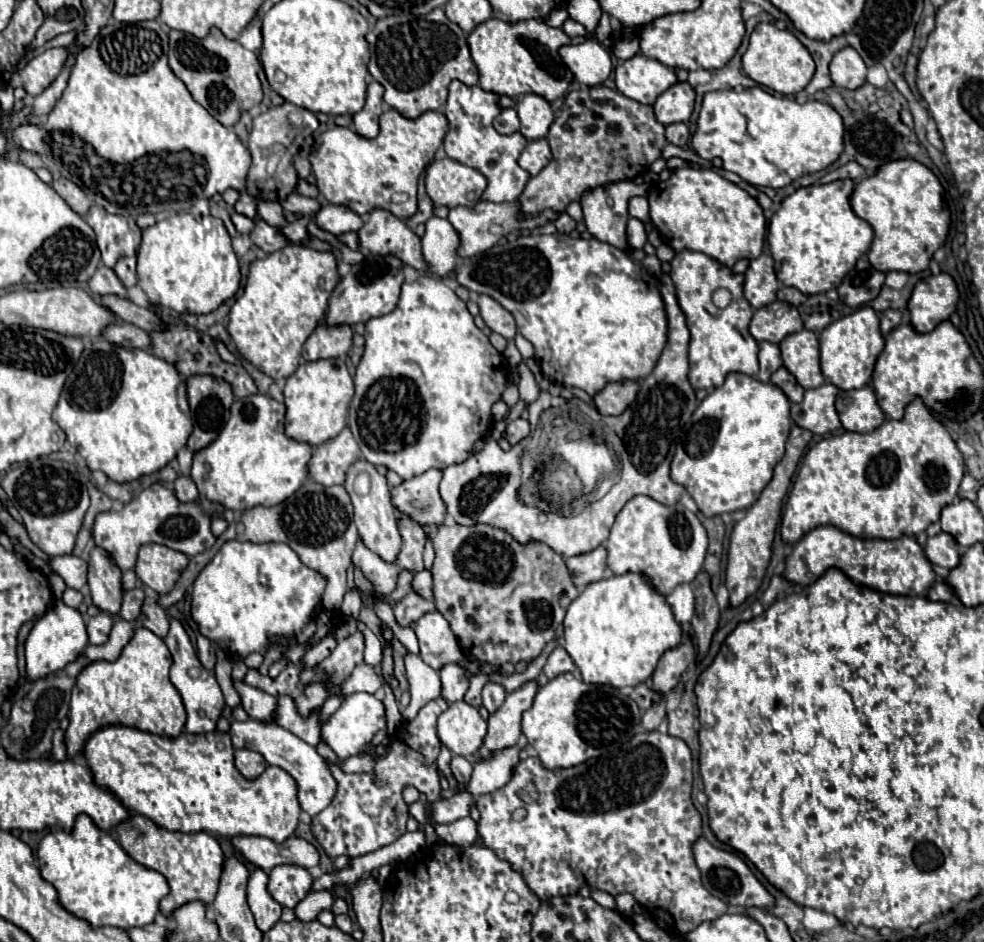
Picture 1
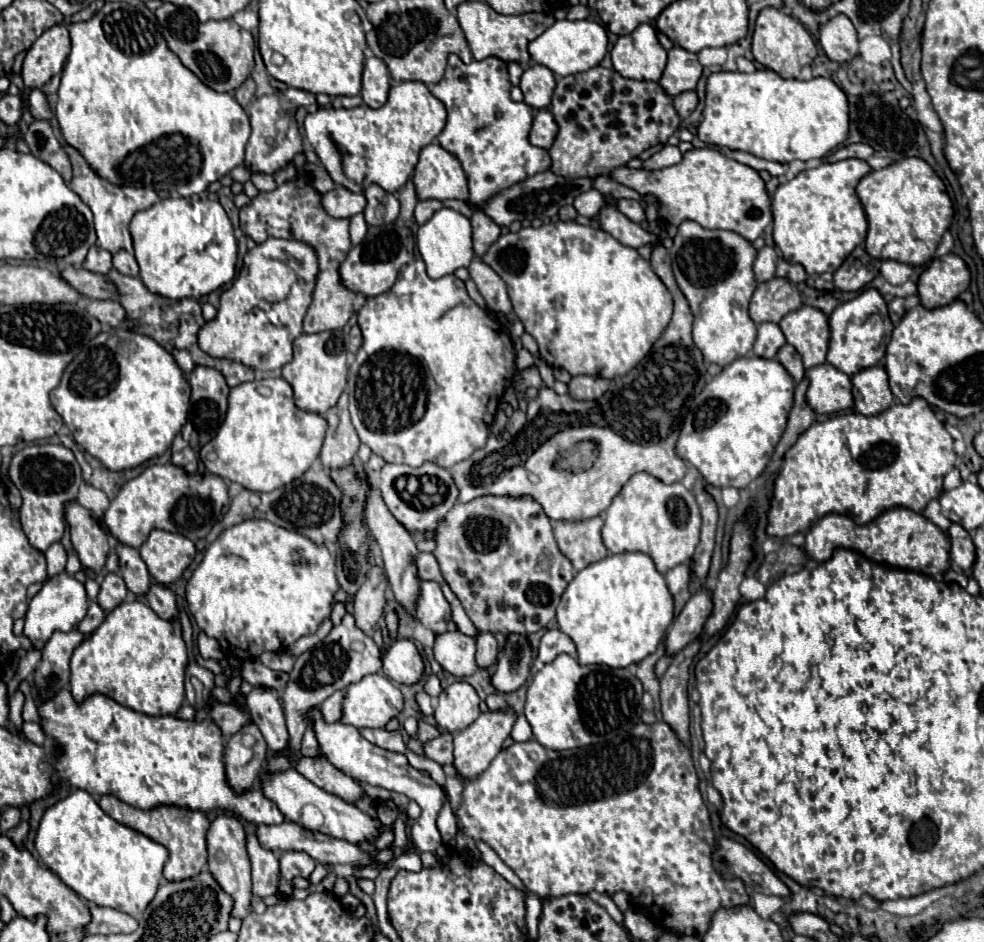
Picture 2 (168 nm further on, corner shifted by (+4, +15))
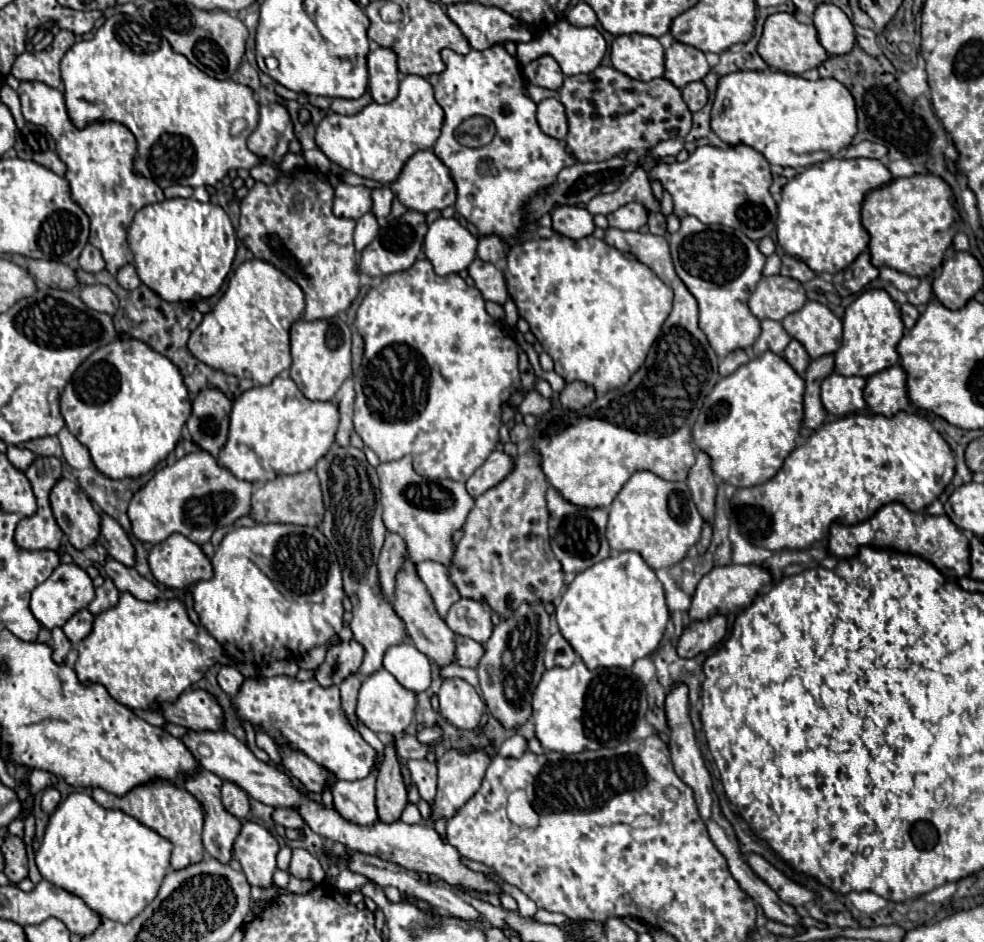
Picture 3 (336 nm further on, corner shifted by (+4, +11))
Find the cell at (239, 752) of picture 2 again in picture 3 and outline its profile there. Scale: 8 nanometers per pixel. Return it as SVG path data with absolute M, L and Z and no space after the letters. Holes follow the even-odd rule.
M224 782L224 786L222 786L222 804L236 818L244 818L250 812L248 794L232 782Z

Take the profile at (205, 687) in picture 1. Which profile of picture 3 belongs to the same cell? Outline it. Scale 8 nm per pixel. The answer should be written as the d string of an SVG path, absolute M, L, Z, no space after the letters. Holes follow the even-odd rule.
M108 556L104 570L114 580L114 584L120 592L130 592L132 596L136 596L140 600L150 600L150 602L160 596L160 590L152 582L142 578L136 572L136 568L128 568L128 566L124 566L124 564L120 564Z

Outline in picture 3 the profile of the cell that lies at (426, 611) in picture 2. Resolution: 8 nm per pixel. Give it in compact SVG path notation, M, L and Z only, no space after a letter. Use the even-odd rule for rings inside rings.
M426 560L426 562L416 564L416 574L424 582L424 586L428 588L428 592L430 592L434 604L436 604L438 614L444 618L448 608L460 598L456 586L450 580L448 568L440 562Z

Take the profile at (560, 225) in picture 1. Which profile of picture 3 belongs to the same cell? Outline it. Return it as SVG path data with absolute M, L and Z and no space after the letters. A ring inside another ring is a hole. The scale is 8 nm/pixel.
M562 206L552 212L552 228L570 240L580 240L594 232L592 214L586 208L576 206Z

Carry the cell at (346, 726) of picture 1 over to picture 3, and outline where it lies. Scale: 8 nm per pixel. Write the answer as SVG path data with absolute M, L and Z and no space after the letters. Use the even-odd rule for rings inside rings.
M378 670L372 676L364 678L362 686L360 686L360 694L358 694L358 708L356 714L358 718L374 732L378 734L390 734L390 736L398 736L402 734L412 718L414 718L414 708L416 708L416 694L408 688L404 688L402 684L398 684L398 680L388 672L388 670Z

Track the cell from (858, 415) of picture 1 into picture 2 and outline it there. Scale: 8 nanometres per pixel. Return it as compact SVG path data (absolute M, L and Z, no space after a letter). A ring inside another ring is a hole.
M872 366L872 368L866 368L864 372L854 374L852 398L854 398L854 410L864 416L874 416L884 412L894 402L884 368Z

